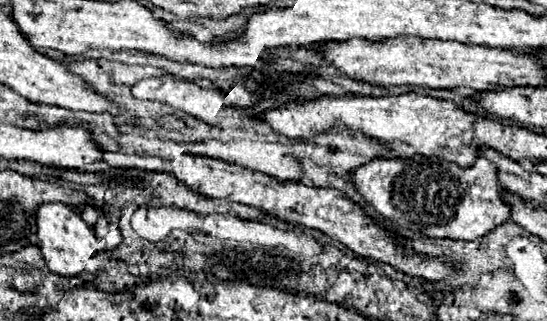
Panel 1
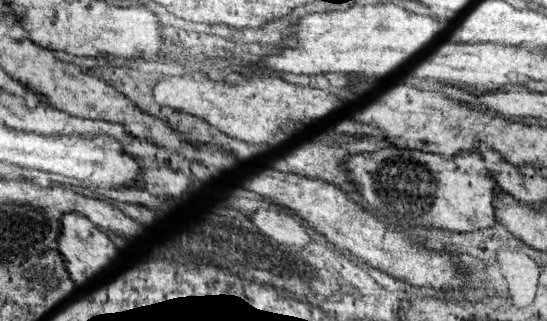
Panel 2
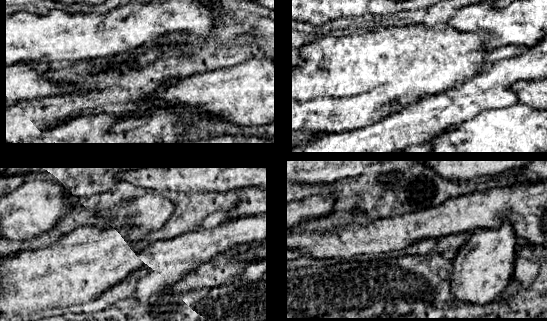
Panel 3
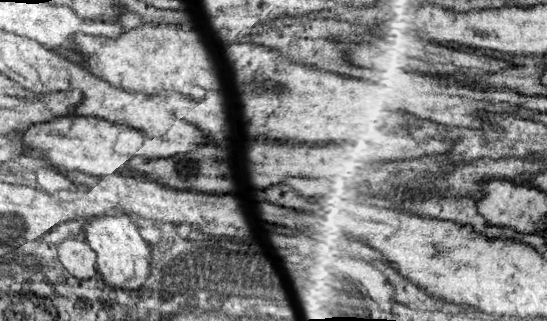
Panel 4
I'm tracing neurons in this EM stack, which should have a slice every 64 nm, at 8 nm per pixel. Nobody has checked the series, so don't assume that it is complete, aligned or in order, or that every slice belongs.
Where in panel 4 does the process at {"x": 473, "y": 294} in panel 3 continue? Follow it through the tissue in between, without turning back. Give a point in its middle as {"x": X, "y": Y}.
{"x": 125, "y": 259}

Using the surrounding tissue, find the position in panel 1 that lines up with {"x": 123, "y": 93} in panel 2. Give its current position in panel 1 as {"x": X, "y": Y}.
{"x": 104, "y": 87}

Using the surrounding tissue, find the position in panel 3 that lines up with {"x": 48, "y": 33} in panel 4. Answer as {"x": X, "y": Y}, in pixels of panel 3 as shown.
{"x": 534, "y": 27}

